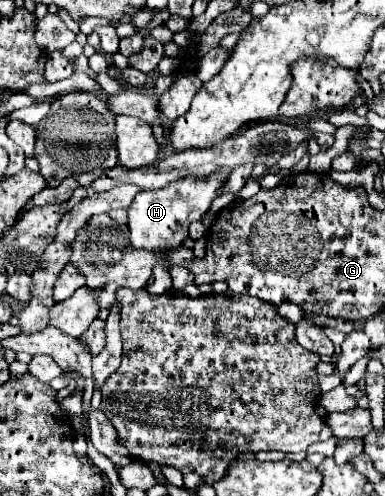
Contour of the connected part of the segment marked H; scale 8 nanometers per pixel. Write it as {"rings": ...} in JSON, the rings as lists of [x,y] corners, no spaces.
{"rings":[[[218,168],[206,180],[196,180],[192,176],[172,182],[160,190],[144,190],[138,192],[132,206],[128,208],[128,228],[130,242],[136,250],[148,250],[158,258],[158,264],[170,270],[170,252],[180,248],[188,238],[188,226],[194,220],[200,220],[202,214],[210,208],[216,198],[216,190],[224,184],[230,168]]]}

